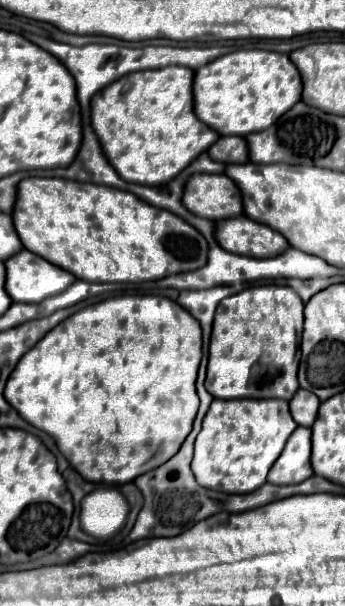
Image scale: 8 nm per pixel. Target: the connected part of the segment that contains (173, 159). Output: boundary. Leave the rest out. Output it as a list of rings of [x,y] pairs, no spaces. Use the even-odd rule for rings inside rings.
[[[184,66],[140,70],[118,78],[92,96],[92,128],[112,168],[126,182],[158,186],[170,182],[192,158],[216,142],[218,134],[202,124],[192,110],[194,72]],[[124,84],[132,88],[122,92]]]

